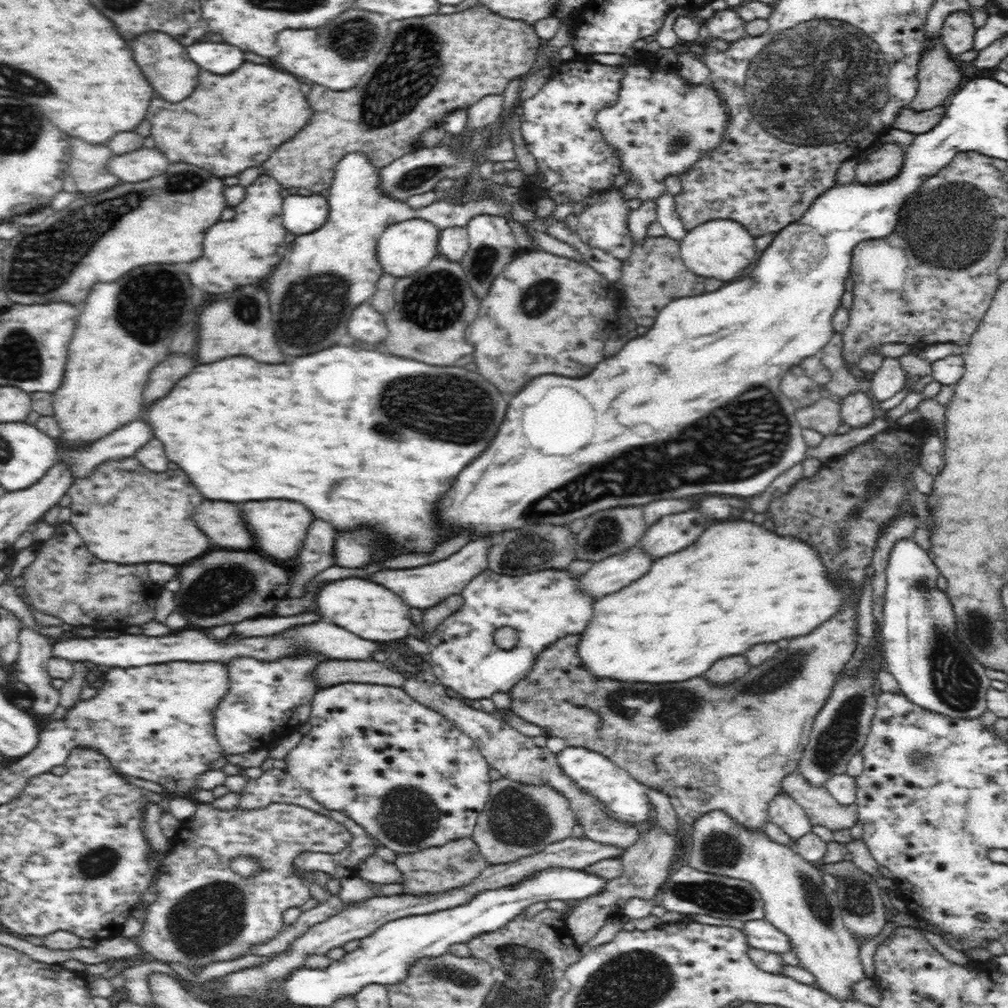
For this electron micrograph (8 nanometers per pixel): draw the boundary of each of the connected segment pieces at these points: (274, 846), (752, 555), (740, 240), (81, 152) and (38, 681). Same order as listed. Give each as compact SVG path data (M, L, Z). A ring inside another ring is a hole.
M197 803L194 816L184 820L171 841L172 849L161 860L155 901L147 908L143 927L135 939L154 960L166 964L179 962L192 970L247 955L252 945L268 942L278 935L283 928L282 914L286 909L300 907L311 898L308 887L293 872L294 860L300 854L338 852L351 843L351 832L333 817L295 804L272 803L257 809L220 810ZM242 857L256 866L250 876L238 875L231 865Z
M738 518L735 520L736 522L720 522L720 524L708 526L706 532L702 534L702 538L694 546L690 546L678 554L670 554L654 560L650 570L643 574L642 578L632 582L613 596L602 598L601 601L593 605L593 619L588 628L581 632L584 640L581 641L580 656L594 675L599 679L611 678L620 681L626 680L626 682L628 680L630 682L654 682L654 684L658 684L658 682L684 682L684 680L690 680L690 678L704 674L716 662L722 661L724 658L745 655L746 650L752 648L754 644L768 644L768 642L778 642L782 638L798 638L798 636L810 634L814 628L818 628L820 624L830 620L842 608L842 604L846 600L850 600L852 584L844 582L842 586L838 586L836 582L832 582L830 576L826 574L822 558L814 546L810 546L802 540L796 540L796 538L778 536L776 532L754 526L752 522L738 522Z
M716 219L704 222L687 231L686 237L680 241L681 260L699 277L708 276L716 280L734 280L756 264L760 251L754 244L754 236L743 223L734 219Z
M70 138L71 161L69 175L80 192L98 192L120 184L121 180L106 170L110 148L102 144L88 144L80 138Z
M29 626L20 630L18 641L20 651L16 660L16 678L28 688L27 696L32 700L32 712L36 716L52 715L60 702L59 690L52 687L53 678L47 669L53 642Z

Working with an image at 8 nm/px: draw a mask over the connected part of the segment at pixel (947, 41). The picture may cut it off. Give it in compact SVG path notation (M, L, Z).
M967 11L949 13L941 28L941 41L949 54L960 55L973 49L974 33L973 18Z

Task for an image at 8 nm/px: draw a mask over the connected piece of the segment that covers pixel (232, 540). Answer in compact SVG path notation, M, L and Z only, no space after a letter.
M206 500L194 512L194 520L210 542L222 548L246 550L254 542L236 504Z

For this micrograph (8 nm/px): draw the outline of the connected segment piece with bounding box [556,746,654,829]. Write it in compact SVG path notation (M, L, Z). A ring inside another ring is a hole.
M566 746L556 754L562 771L576 781L586 793L600 799L604 803L604 811L608 817L614 817L620 823L630 823L646 829L649 820L654 816L647 795L647 786L634 780L623 768L606 758L603 754L592 752L578 746Z

